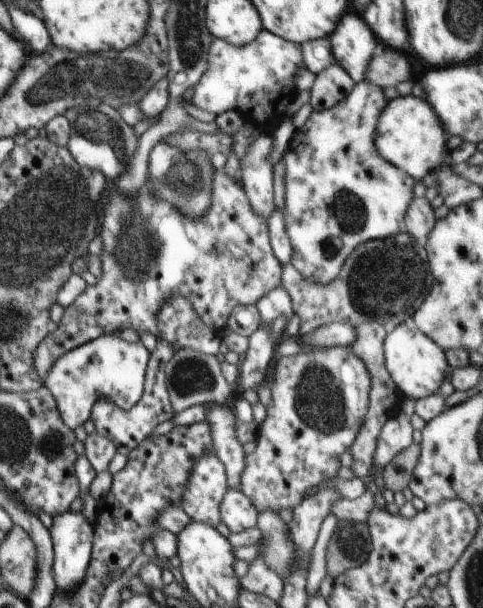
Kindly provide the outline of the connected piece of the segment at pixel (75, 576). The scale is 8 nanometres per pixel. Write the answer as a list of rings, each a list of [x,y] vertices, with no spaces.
[[[69,509],[62,514],[54,514],[51,517],[51,540],[54,542],[55,548],[55,585],[57,586],[57,590],[62,590],[62,592],[74,592],[86,578],[87,568],[92,558],[95,529],[92,522],[89,522],[85,518],[83,512],[77,513]]]

